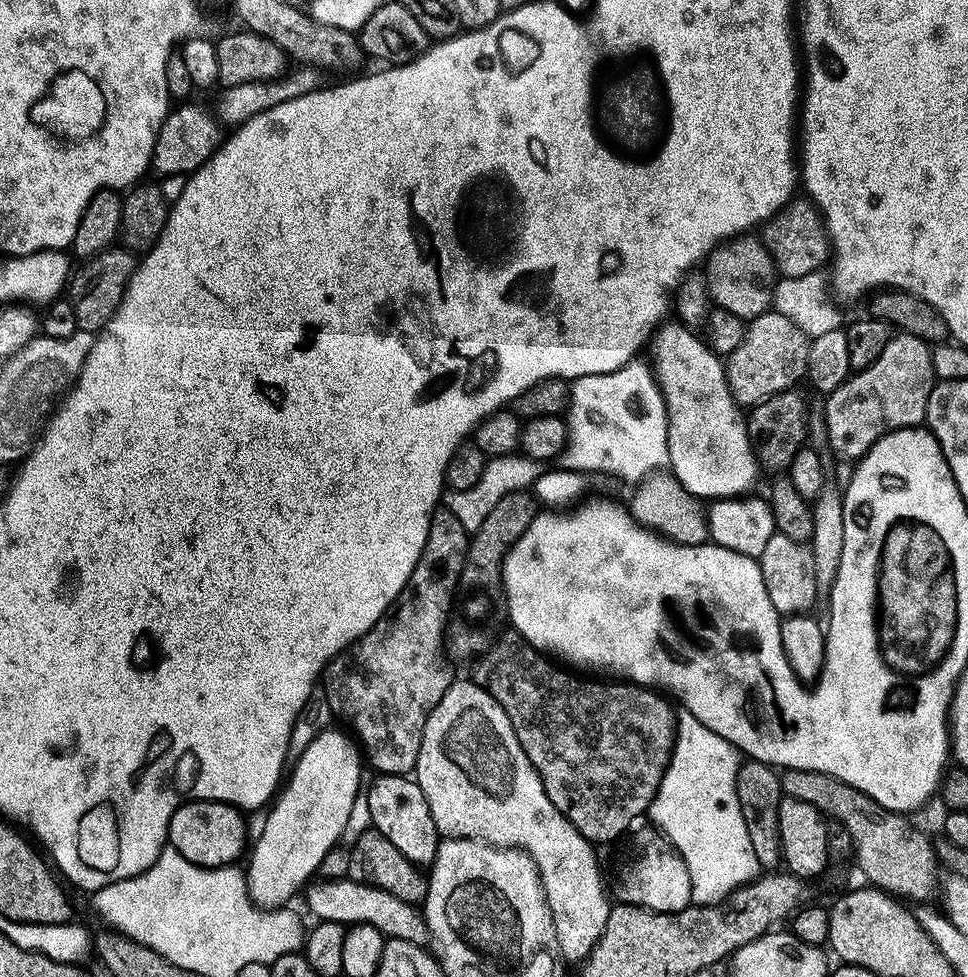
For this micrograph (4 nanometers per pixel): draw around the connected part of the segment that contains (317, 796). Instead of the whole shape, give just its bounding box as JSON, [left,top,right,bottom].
[246,731,362,910]

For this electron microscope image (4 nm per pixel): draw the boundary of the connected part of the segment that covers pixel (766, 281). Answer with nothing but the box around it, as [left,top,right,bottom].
[702,234,778,322]

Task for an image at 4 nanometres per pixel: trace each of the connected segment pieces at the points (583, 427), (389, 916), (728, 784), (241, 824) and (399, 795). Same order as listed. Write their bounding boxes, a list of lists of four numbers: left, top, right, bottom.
[[558,358,669,482],[306,878,429,946],[647,711,762,906],[168,800,246,868],[367,776,441,866]]

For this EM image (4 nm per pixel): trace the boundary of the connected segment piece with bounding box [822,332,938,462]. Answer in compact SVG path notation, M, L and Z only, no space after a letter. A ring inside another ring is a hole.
M900 332L893 334L886 342L886 350L878 354L877 360L860 372L852 372L847 379L833 387L824 404L822 421L824 436L828 444L844 460L859 461L887 432L897 432L899 428L915 428L925 423L932 387L937 384L932 361L932 348L928 341L914 338L914 334Z

